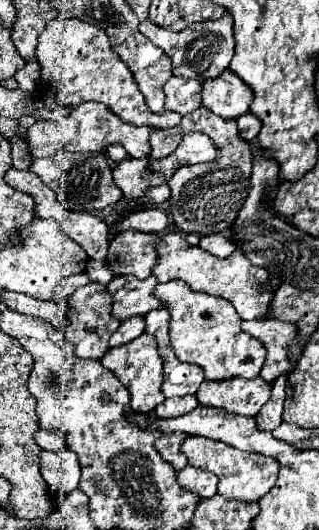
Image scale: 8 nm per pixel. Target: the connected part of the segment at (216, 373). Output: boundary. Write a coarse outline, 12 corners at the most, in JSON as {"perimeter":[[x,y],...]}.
{"perimeter":[[157,284],[171,348],[205,380],[255,378],[263,344],[231,302]]}

